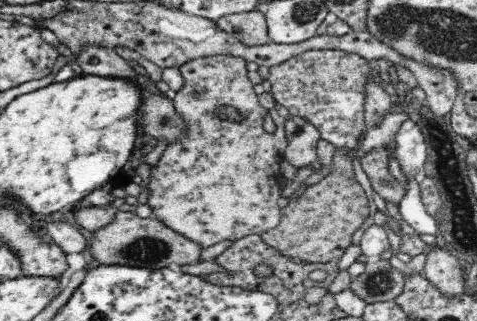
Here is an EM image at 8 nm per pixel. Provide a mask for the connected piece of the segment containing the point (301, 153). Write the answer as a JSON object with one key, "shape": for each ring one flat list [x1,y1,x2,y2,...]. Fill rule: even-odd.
{"shape":[[291,114,284,119,287,148,284,159,297,169,317,161,316,148,321,140,317,127,304,116]]}

